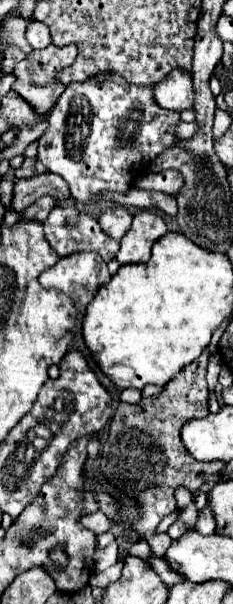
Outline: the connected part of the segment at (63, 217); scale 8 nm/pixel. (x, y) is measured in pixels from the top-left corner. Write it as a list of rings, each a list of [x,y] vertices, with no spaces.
[[[56,206],[44,222],[44,234],[58,256],[92,250],[98,252],[104,262],[110,262],[118,252],[118,242],[112,242],[102,232],[98,220],[74,206]]]

